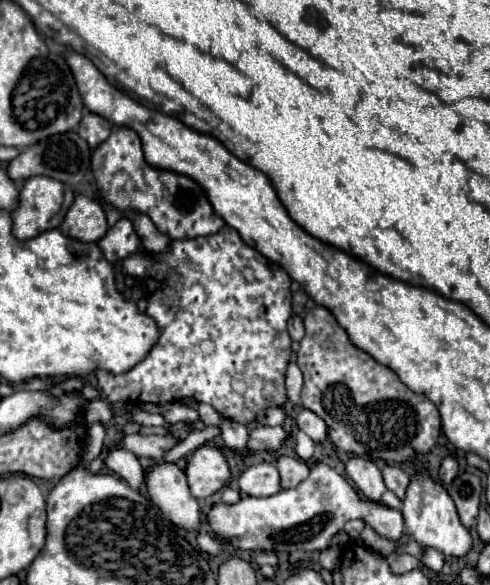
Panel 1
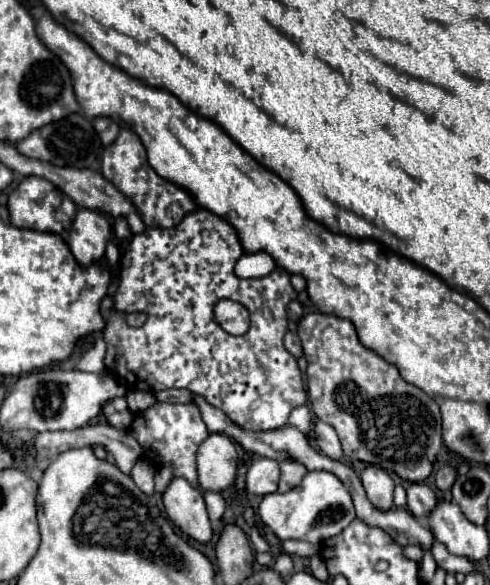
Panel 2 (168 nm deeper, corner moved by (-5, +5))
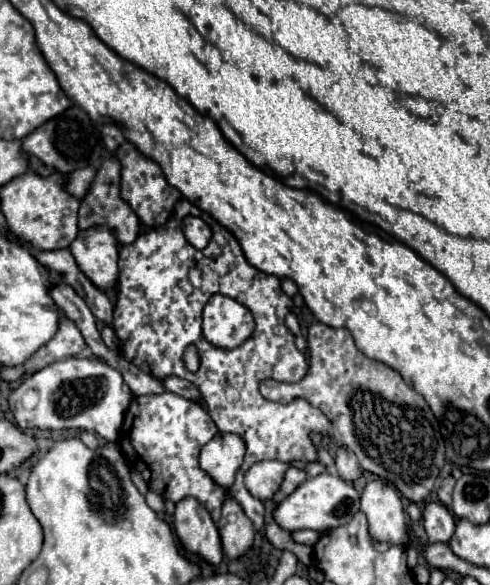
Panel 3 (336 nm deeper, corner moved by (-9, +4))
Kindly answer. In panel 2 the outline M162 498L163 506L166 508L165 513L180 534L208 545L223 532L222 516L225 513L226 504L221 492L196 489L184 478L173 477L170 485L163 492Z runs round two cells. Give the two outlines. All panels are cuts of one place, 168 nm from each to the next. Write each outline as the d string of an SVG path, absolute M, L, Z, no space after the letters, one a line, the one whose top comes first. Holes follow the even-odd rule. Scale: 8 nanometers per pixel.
M173 477L162 498L165 513L180 534L206 545L214 542L201 489L194 488L184 478Z
M201 489L207 507L211 527L213 527L214 538L218 538L223 532L222 516L225 513L225 498L221 492L212 492Z

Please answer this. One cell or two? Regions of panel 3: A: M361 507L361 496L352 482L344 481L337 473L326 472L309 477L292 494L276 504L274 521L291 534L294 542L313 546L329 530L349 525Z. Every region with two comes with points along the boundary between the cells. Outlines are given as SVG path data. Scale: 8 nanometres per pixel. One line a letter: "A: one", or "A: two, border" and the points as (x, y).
A: two, border (291, 534), (302, 529), (310, 529), (320, 534)

